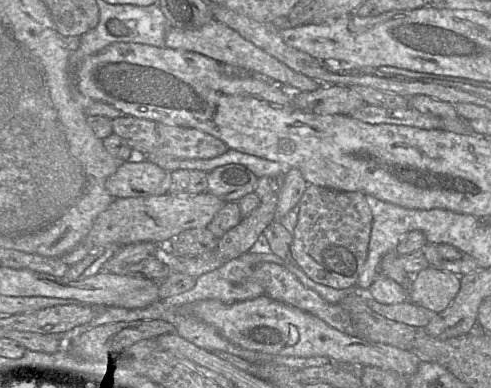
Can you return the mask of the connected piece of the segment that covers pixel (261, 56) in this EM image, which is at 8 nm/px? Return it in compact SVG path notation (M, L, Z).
M212 19L205 25L195 29L170 27L165 34L165 45L172 49L182 49L202 54L221 64L243 68L256 76L267 76L267 78L272 79L277 84L288 87L295 92L314 91L322 85L322 83L294 71L216 19Z

